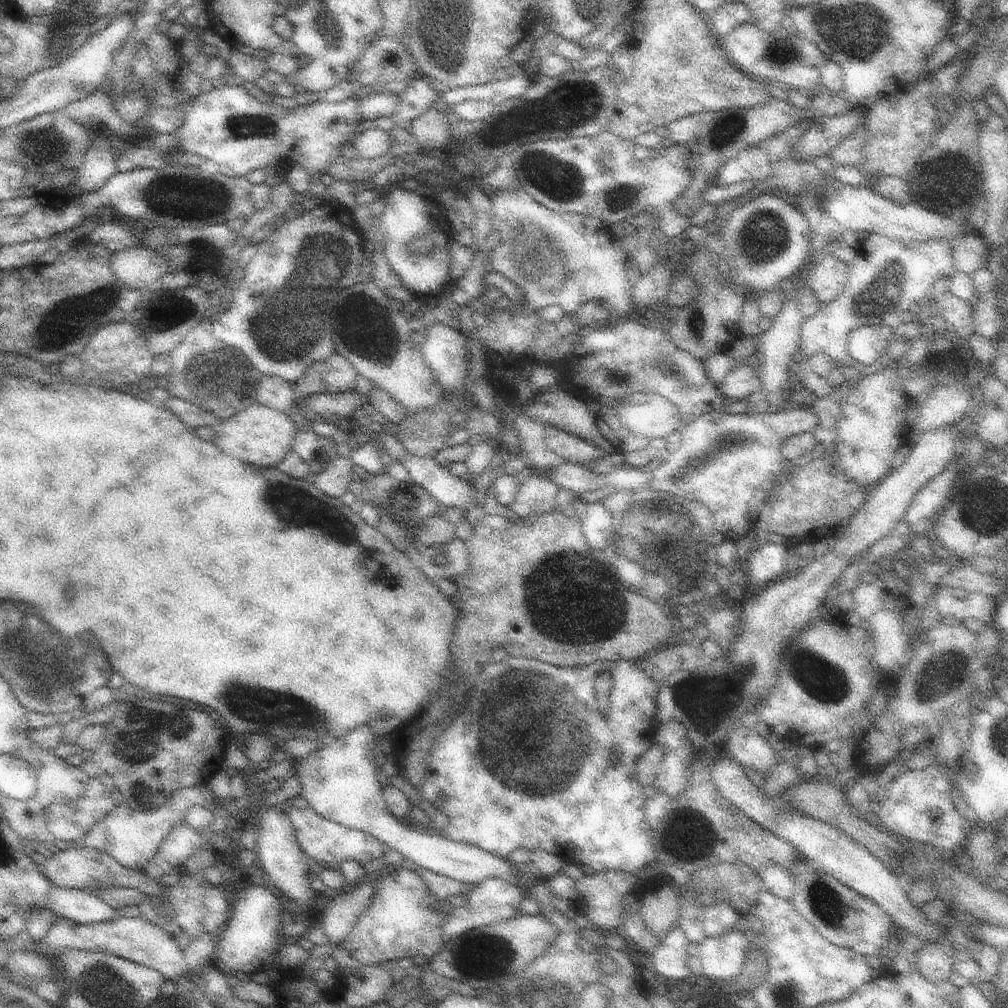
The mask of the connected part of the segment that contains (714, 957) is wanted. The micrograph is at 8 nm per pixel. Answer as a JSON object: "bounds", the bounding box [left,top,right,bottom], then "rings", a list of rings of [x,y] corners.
{"bounds":[697,926,751,984],"rings":[[[737,926],[723,936],[705,936],[697,946],[697,954],[701,960],[703,974],[709,980],[723,980],[725,984],[733,984],[733,980],[743,970],[747,960],[747,948],[751,942],[743,936],[745,930],[737,930]]]}

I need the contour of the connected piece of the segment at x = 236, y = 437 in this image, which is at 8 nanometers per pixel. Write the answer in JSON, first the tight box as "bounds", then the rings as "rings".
{"bounds":[213,400,297,468],"rings":[[[255,400],[247,408],[243,408],[241,412],[223,420],[217,426],[213,444],[217,444],[221,452],[239,458],[241,462],[251,462],[251,464],[263,468],[263,466],[275,466],[277,462],[281,462],[287,456],[295,434],[297,434],[297,426],[291,422],[291,418],[287,414],[261,406]]]}

